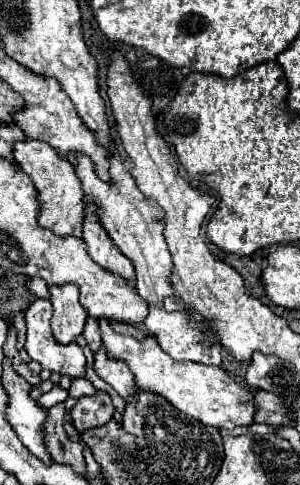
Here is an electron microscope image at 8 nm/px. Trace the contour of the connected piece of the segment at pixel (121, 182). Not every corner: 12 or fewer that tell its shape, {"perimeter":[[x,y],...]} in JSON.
{"perimeter":[[86,154],[84,202],[132,260],[146,328],[174,360],[220,366],[172,288],[164,212],[118,156],[110,180]]}

